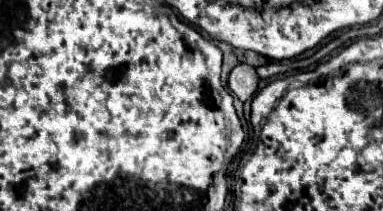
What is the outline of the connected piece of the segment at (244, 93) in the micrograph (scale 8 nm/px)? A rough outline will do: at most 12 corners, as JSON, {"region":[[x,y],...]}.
{"region":[[238,64],[230,90],[246,102],[258,90],[258,74],[250,64]]}

